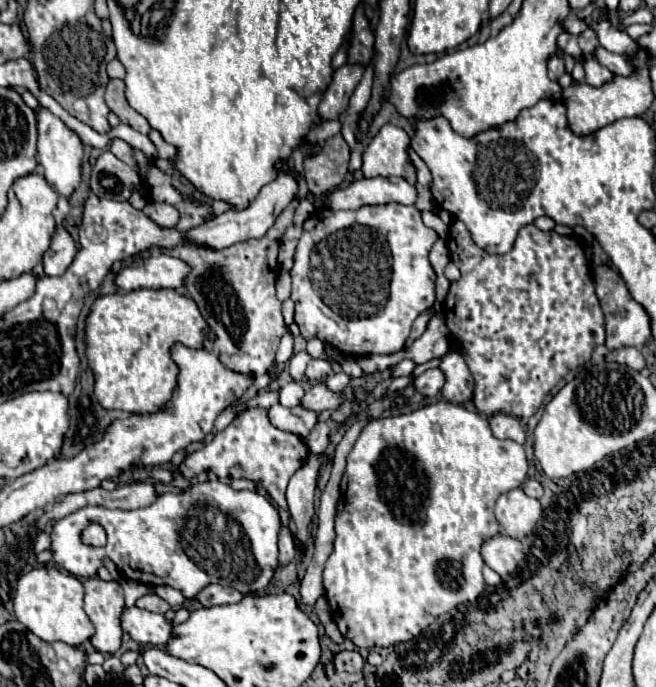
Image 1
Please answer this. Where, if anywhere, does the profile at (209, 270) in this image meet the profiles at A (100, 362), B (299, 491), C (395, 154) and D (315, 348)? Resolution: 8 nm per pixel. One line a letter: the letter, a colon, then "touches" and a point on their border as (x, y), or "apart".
A: touches (197, 309)
B: apart
C: apart
D: apart

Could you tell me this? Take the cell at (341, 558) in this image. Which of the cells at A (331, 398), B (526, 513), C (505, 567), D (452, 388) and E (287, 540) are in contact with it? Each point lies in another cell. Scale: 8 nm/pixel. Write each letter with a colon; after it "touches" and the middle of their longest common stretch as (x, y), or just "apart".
A: apart
B: touches (494, 507)
C: touches (491, 537)
D: touches (453, 402)
E: apart

